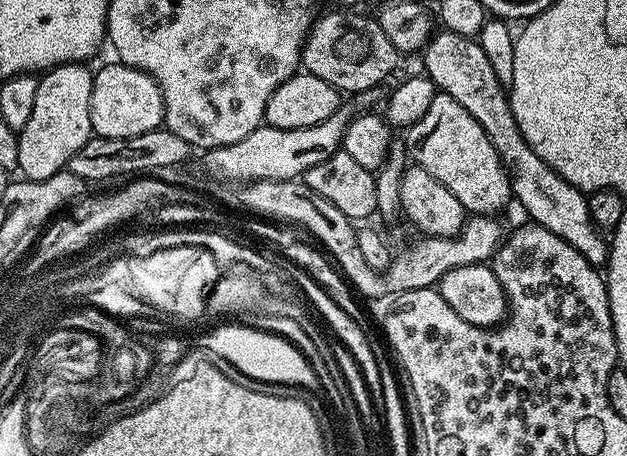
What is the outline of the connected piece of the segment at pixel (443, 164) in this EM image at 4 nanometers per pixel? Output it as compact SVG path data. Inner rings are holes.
M437 94L434 102L430 102L430 110L407 129L406 143L415 167L430 170L462 202L465 213L496 214L513 199L507 171L483 126L454 98Z

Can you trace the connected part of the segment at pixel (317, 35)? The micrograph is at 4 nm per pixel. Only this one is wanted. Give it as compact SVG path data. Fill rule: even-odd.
M335 10L317 19L304 40L302 68L307 75L322 78L341 93L368 92L396 68L398 53L382 32L376 18L359 16L356 10Z

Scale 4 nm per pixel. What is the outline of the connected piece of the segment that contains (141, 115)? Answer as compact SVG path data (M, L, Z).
M113 62L109 68L95 73L90 98L90 118L92 131L107 140L114 138L134 138L164 124L164 99L155 80L139 68L129 68L127 64Z

